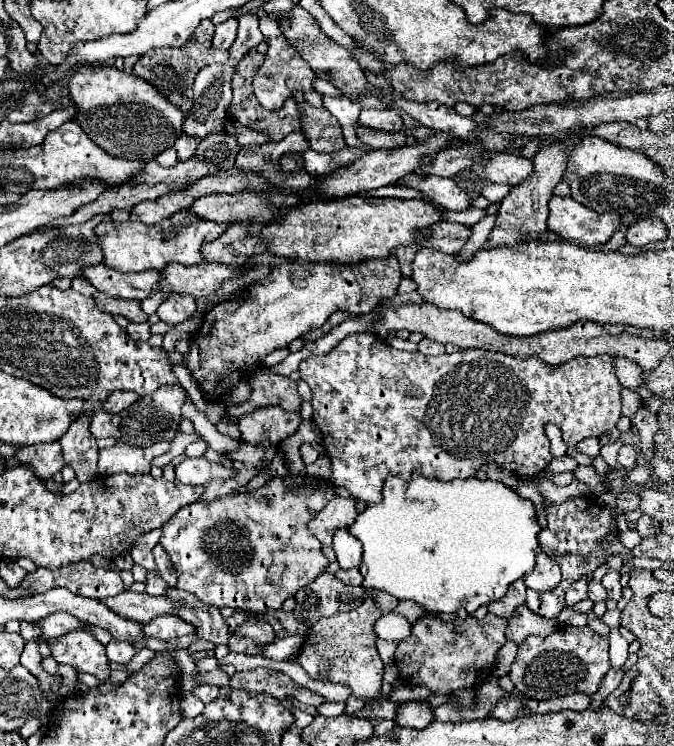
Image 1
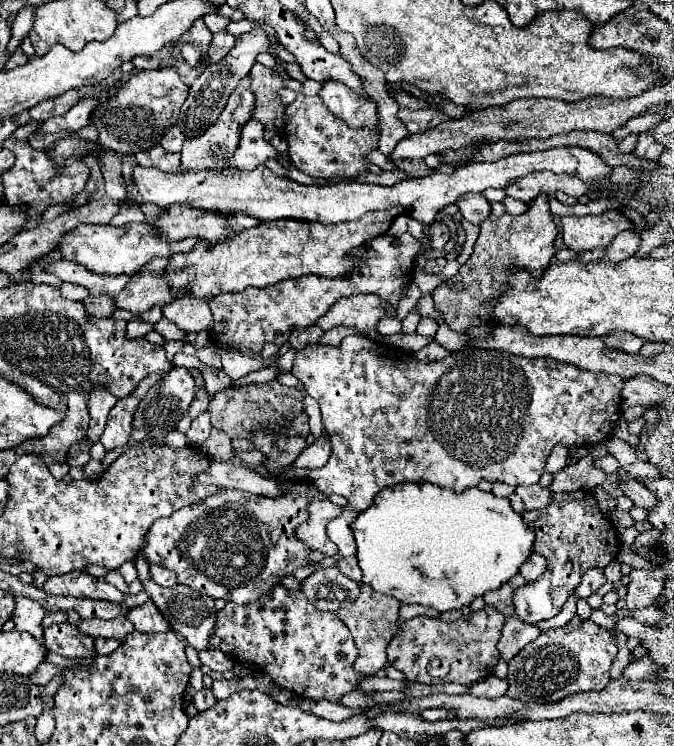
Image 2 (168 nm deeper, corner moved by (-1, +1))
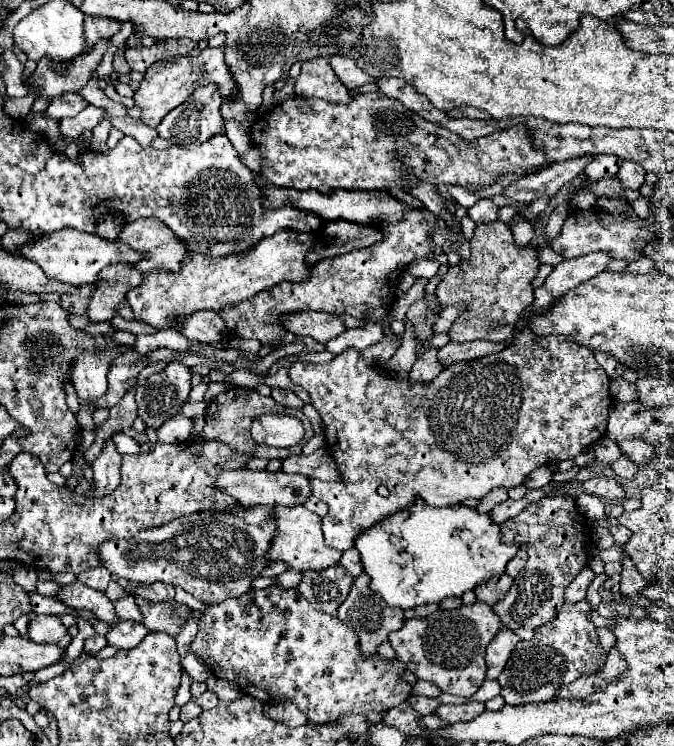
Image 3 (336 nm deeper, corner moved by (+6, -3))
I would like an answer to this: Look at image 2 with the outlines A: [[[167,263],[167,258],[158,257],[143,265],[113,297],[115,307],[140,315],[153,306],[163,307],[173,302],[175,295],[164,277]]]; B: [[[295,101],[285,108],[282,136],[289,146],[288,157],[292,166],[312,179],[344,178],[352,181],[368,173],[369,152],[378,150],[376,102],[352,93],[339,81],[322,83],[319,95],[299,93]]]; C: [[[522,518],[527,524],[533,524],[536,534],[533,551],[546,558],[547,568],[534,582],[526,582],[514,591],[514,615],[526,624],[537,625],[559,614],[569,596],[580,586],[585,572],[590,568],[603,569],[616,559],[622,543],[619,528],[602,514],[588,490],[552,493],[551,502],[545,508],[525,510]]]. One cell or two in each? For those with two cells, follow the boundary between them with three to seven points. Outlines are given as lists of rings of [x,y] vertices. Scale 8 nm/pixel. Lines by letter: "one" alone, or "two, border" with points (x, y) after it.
A: one
B: two, border (319, 95), (322, 102), (348, 125), (353, 127), (377, 125)
C: one

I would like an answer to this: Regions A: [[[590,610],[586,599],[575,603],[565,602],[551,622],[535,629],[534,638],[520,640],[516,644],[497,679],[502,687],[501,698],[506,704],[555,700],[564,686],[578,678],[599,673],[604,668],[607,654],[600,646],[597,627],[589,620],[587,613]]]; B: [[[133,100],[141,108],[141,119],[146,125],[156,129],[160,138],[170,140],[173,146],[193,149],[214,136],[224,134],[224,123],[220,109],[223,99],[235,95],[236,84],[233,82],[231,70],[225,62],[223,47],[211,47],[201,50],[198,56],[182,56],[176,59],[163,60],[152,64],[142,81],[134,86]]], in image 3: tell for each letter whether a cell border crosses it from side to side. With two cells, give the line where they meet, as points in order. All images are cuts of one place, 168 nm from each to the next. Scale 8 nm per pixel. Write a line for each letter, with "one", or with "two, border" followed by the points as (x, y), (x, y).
A: one
B: two, border (222, 99), (214, 82), (198, 86), (181, 103), (170, 109), (156, 128)

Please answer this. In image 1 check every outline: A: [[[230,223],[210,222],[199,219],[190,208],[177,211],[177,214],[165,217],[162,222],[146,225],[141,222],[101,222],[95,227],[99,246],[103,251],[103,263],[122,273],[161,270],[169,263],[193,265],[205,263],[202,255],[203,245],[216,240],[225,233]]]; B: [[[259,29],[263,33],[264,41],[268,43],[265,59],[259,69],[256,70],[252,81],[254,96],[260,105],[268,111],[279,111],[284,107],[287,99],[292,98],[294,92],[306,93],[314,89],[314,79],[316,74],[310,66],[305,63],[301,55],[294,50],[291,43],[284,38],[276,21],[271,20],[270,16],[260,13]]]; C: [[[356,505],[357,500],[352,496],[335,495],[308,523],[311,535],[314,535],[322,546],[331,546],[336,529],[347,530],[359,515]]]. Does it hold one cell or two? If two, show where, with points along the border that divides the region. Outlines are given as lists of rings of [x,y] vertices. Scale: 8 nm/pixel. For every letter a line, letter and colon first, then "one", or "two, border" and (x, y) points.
A: one
B: one
C: one

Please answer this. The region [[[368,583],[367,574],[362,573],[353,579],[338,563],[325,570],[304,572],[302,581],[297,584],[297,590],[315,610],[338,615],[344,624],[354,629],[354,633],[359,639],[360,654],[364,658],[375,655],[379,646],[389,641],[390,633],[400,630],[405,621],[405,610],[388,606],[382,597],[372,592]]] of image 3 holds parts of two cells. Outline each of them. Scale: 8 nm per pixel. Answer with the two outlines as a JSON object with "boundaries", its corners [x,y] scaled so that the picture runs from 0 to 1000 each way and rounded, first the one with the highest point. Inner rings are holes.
{"boundaries":[[[[501,755],[482,764],[451,767],[441,791],[467,818],[500,824],[503,812],[519,795],[522,780],[524,775]]],[[[542,768],[524,776],[519,795],[500,819],[501,828],[504,828],[510,836],[525,843],[525,849],[528,849],[533,857],[534,877],[537,877],[540,882],[556,878],[562,866],[577,859],[579,849],[586,845],[593,845],[601,832],[601,818],[576,812],[567,800],[552,794],[546,782],[547,772]]]]}

